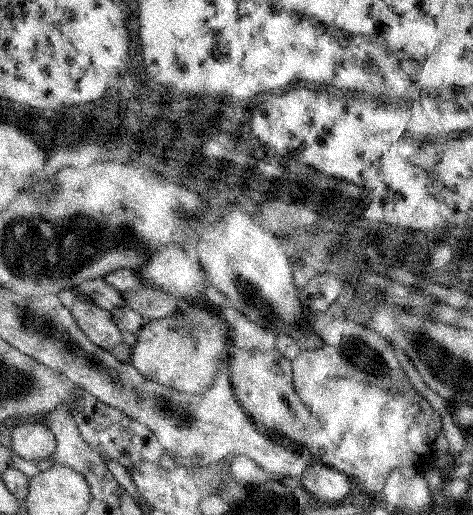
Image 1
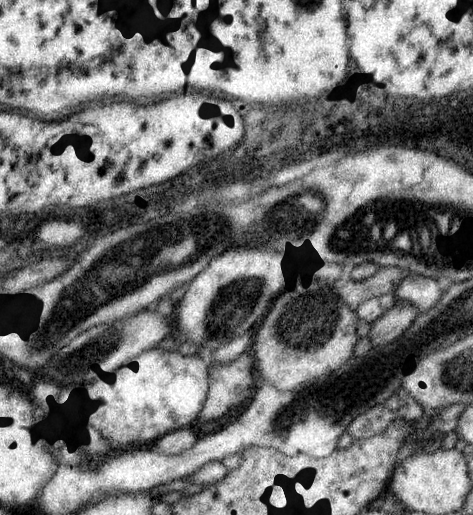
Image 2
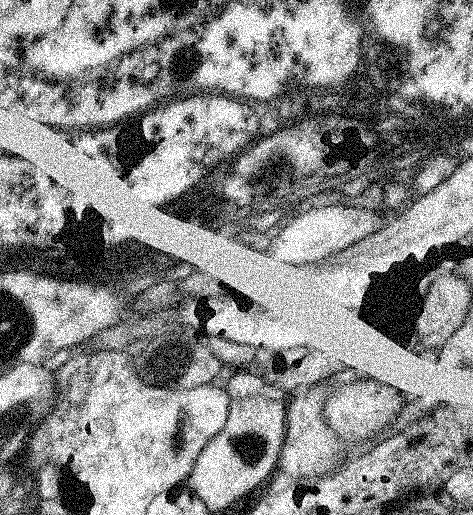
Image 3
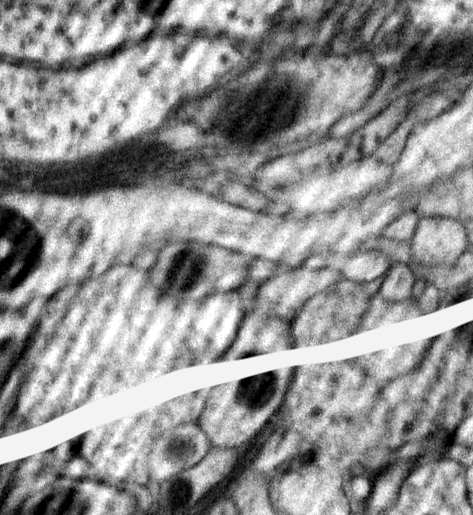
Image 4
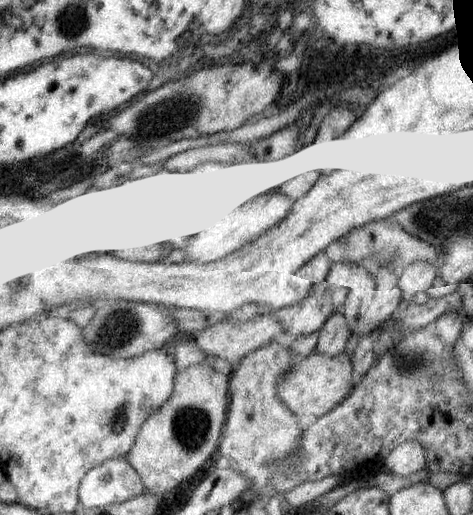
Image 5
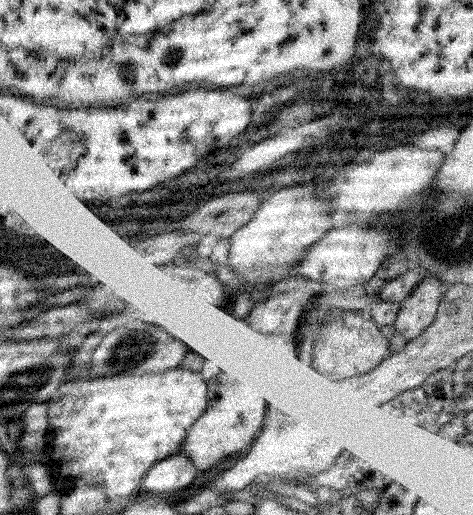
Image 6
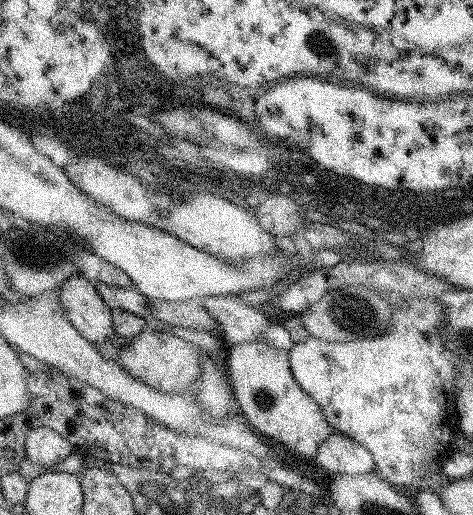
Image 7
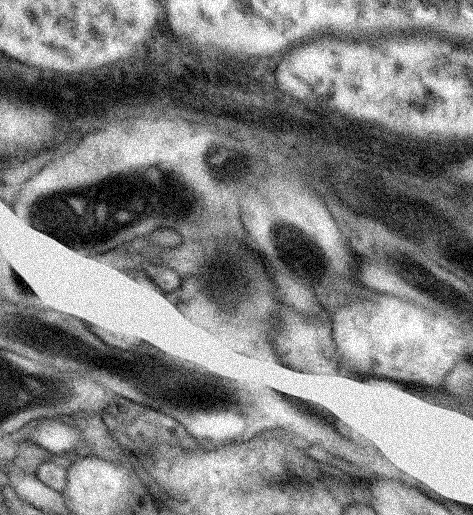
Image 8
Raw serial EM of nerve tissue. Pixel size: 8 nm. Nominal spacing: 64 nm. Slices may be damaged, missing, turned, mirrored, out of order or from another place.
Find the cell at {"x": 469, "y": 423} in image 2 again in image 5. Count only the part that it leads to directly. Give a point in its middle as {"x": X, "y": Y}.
{"x": 404, "y": 460}

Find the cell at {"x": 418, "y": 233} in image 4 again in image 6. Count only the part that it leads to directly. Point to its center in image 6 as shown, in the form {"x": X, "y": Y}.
{"x": 418, "y": 310}

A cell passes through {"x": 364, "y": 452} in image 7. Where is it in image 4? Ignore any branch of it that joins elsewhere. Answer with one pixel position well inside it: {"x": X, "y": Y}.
{"x": 183, "y": 446}

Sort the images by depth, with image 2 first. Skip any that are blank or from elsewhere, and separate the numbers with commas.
2, 8, 1, 6, 7, 3, 5, 4

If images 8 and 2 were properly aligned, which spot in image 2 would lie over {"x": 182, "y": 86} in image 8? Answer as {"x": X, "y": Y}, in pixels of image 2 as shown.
{"x": 339, "y": 126}

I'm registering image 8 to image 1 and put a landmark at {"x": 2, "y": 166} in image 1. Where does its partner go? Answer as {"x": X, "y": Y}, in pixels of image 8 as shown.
{"x": 25, "y": 143}

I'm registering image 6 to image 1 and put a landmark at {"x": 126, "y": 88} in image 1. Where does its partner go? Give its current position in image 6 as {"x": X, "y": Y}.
{"x": 375, "y": 77}

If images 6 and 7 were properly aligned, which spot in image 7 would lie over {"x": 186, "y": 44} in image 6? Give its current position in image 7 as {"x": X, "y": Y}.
{"x": 303, "y": 36}

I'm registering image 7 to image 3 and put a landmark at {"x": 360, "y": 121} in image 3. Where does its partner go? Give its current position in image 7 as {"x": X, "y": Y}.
{"x": 154, "y": 109}

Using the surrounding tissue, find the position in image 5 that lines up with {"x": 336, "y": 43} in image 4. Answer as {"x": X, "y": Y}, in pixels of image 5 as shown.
{"x": 243, "y": 48}

